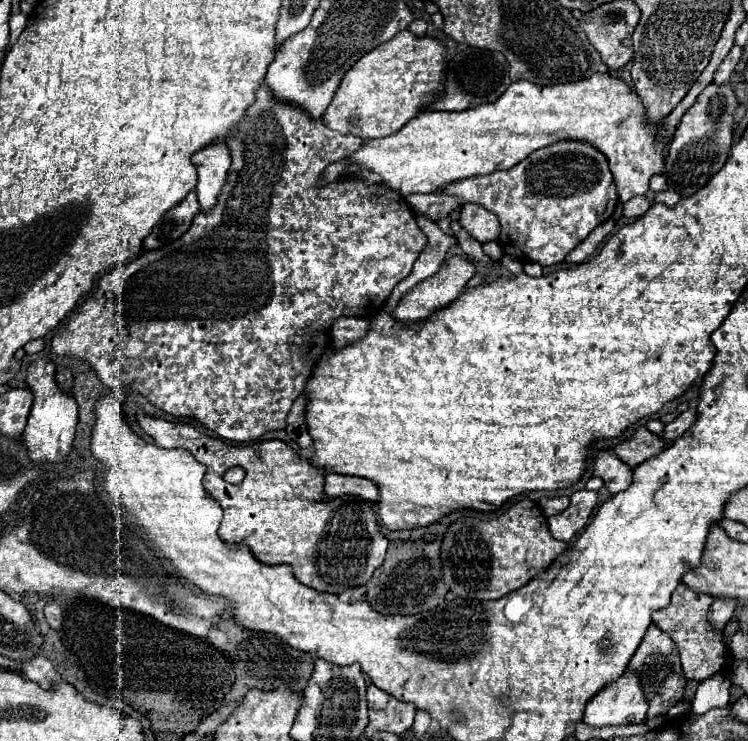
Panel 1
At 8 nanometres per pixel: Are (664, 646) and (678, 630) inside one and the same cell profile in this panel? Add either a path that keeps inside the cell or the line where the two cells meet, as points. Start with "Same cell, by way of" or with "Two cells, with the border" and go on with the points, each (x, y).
Two cells, with the border (651, 622), (655, 623), (655, 626), (663, 630), (663, 632), (667, 632), (671, 640), (675, 642), (675, 646), (679, 651), (683, 674), (688, 680)

